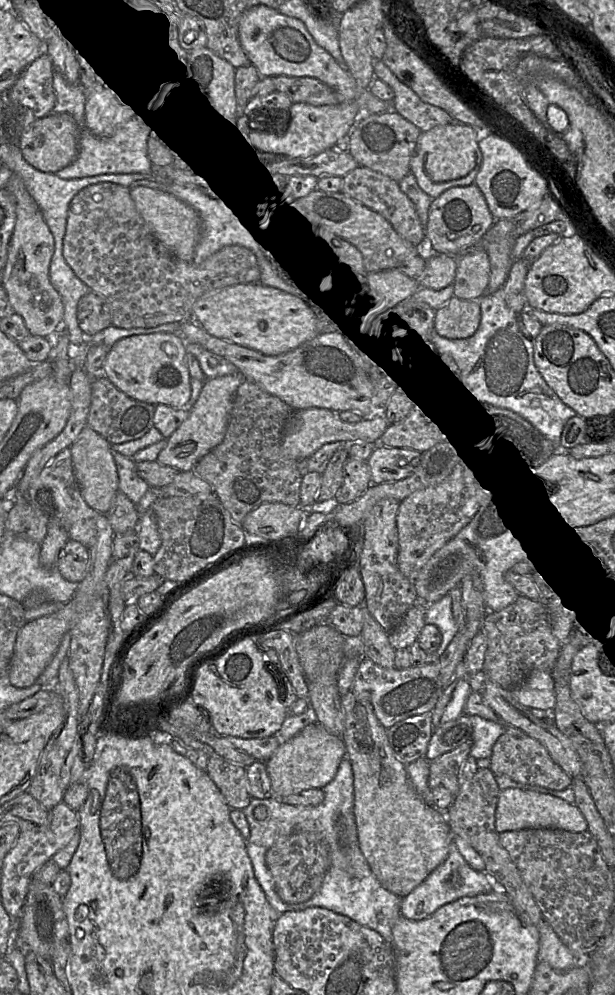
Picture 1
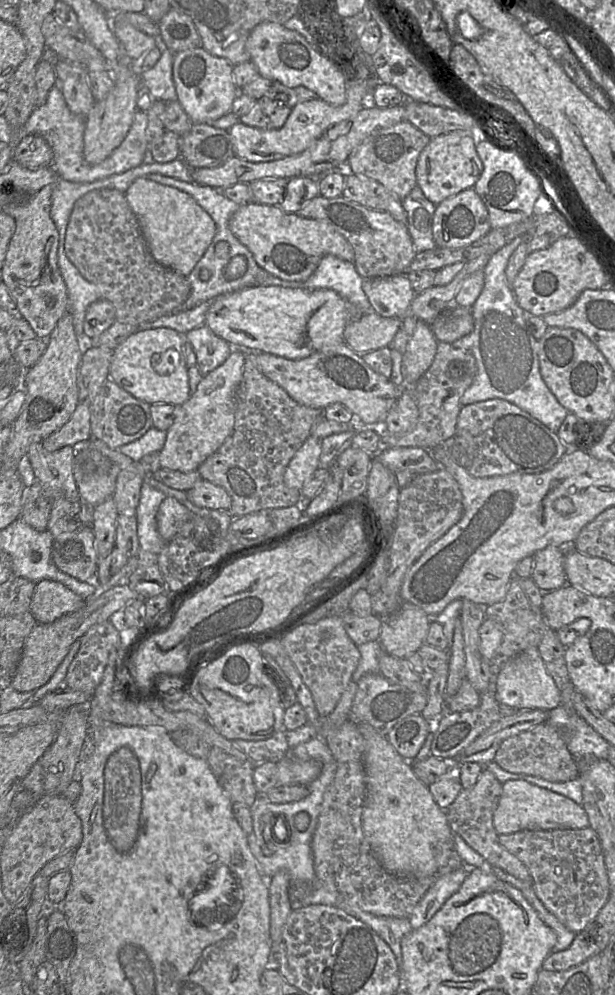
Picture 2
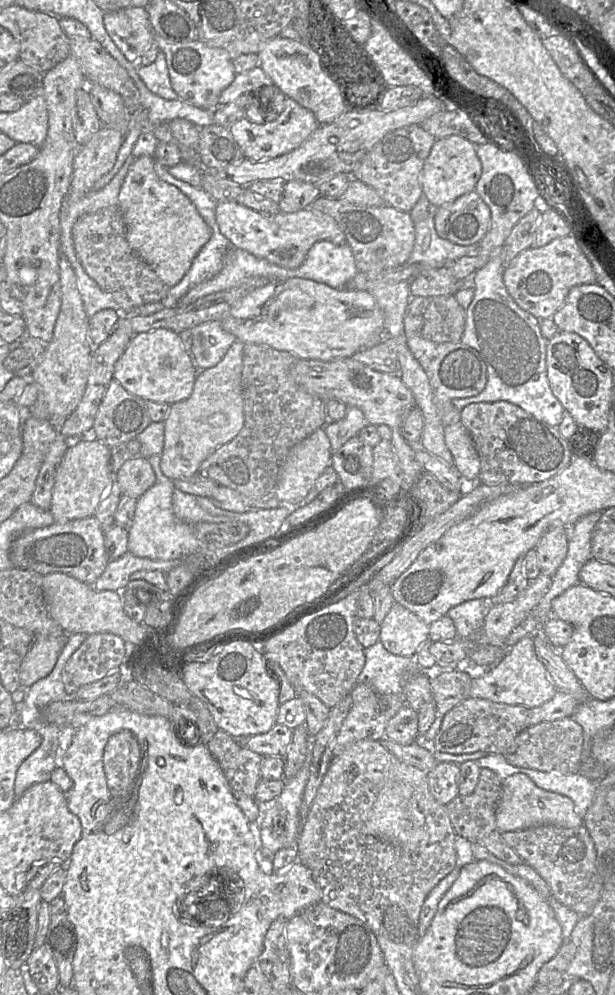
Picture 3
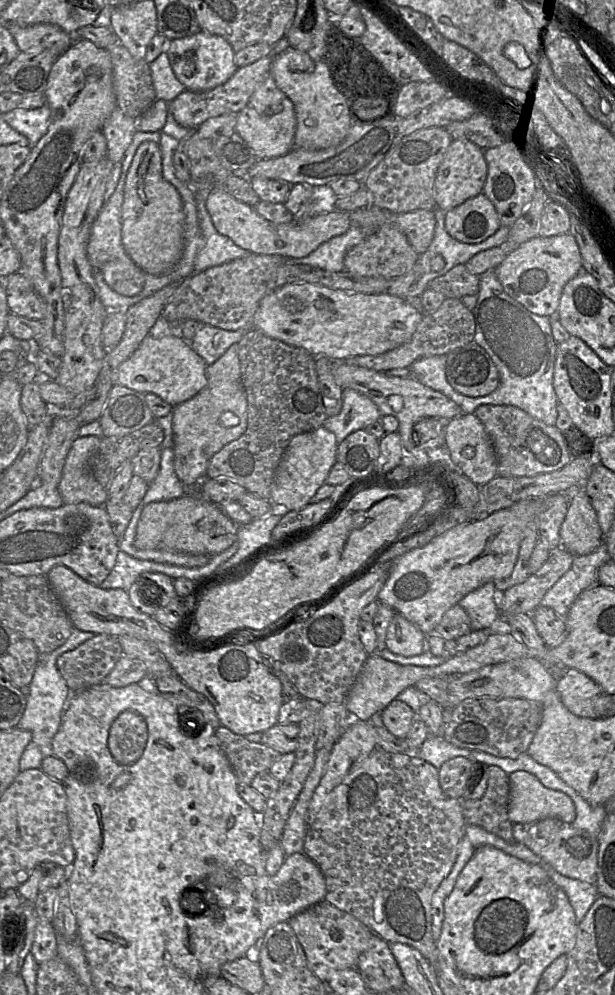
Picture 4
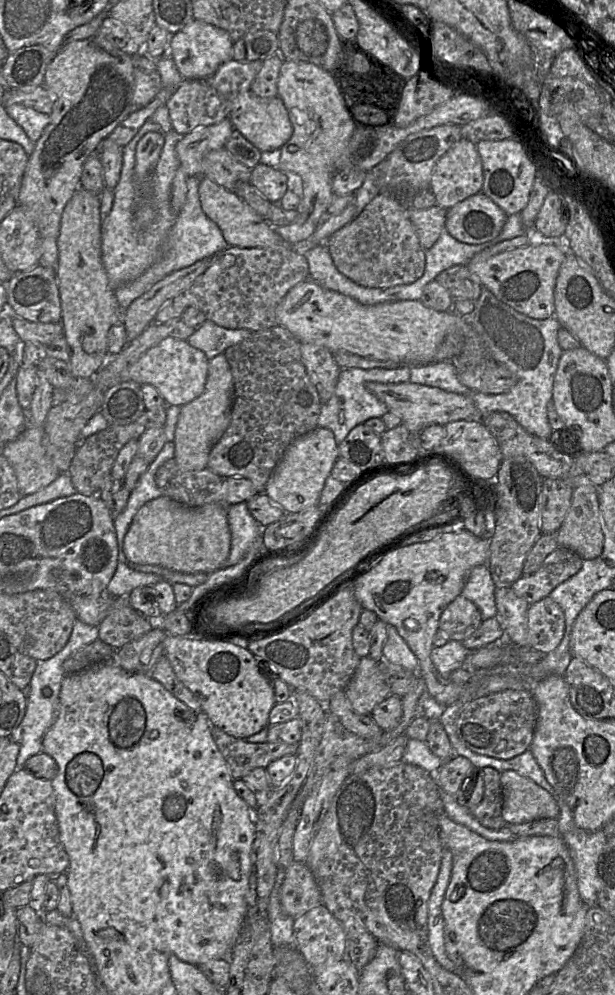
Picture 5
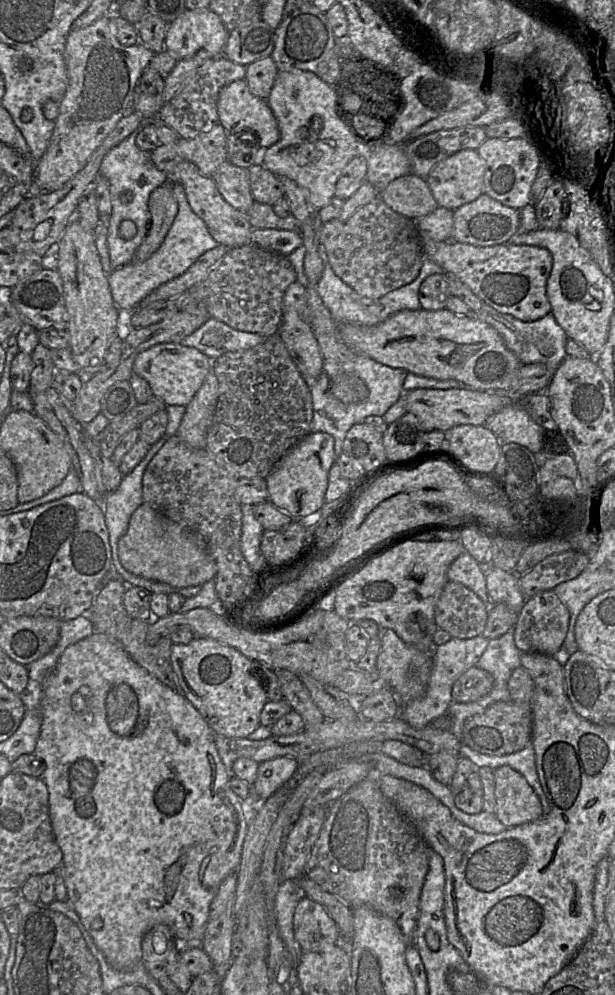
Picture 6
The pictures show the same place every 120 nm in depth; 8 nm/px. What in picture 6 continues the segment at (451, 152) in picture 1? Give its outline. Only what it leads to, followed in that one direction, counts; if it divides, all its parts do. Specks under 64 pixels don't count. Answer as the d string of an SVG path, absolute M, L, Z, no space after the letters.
M463 149L438 162L425 180L438 206L455 210L484 193L484 173L485 161L477 150Z

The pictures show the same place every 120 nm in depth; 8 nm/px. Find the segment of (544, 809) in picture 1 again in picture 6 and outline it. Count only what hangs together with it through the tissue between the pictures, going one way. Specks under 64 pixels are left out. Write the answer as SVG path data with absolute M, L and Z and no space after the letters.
M501 766L494 770L494 778L494 814L507 828L544 816L539 797L522 774L509 766Z

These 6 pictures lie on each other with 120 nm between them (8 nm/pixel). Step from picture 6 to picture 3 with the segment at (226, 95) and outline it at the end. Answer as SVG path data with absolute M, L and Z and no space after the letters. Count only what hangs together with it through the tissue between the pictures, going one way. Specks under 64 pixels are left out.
M290 97L285 99L285 109L274 121L256 124L245 117L234 122L228 129L239 145L244 157L262 161L289 153L300 147L320 126L314 113Z

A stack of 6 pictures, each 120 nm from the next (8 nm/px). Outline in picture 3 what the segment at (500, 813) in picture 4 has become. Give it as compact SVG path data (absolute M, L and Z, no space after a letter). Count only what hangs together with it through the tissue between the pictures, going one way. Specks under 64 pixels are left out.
M482 768L474 792L468 796L458 795L446 805L447 812L452 827L458 836L462 836L470 843L485 847L495 857L508 864L522 864L524 863L523 859L504 842L502 833L497 828L496 811L500 802L501 791L502 781L497 774L490 769Z

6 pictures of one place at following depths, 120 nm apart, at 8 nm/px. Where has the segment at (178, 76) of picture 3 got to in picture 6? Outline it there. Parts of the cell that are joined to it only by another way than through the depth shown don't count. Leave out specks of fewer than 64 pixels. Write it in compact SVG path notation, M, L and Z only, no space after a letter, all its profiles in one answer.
M185 9L168 24L165 49L178 60L194 55L223 55L229 31L220 17L208 9Z

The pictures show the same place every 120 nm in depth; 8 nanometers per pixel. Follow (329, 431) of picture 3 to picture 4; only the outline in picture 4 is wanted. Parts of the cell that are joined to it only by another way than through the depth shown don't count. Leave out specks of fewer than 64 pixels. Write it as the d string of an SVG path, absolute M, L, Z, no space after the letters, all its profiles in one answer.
M346 388L342 390L342 408L339 414L327 417L323 427L334 433L341 443L350 433L365 427L382 417L376 404L366 395Z

